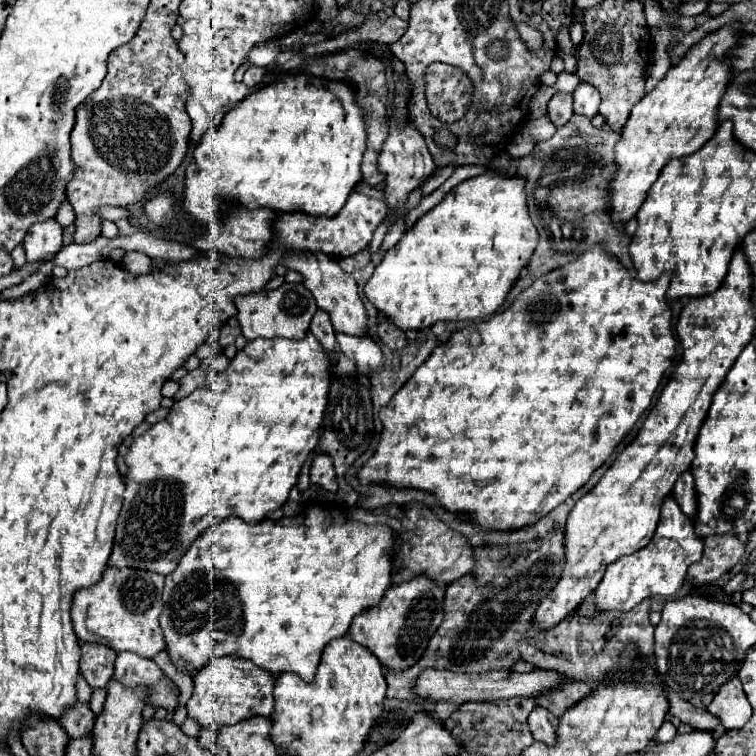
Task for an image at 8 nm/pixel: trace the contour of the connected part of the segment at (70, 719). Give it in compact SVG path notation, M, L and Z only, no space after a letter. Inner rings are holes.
M81 701L67 707L61 715L61 723L67 729L69 737L81 737L81 733L85 733L85 729L93 729L93 723L95 723L93 719L95 719L95 715L89 709L89 703L81 703Z

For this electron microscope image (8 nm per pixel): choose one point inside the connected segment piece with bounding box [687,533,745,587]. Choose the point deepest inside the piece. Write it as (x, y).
(721, 552)

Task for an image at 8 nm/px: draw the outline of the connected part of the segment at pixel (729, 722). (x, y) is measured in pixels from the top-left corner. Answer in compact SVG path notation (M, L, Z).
M731 677L719 689L719 693L709 703L707 711L717 715L725 729L741 729L741 725L749 721L751 705L747 701L747 695L743 691L739 677Z

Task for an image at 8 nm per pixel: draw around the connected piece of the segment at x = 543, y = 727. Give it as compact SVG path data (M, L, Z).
M535 707L531 713L529 713L529 727L531 727L531 733L533 733L533 739L535 741L541 741L541 743L549 743L553 745L555 743L555 731L557 731L557 717L553 713L549 713L545 707Z

